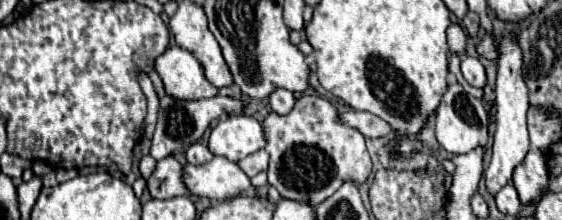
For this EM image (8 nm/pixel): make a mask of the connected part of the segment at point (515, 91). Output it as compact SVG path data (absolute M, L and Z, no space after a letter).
M502 36L500 42L500 58L498 58L498 76L496 76L496 132L492 142L492 160L484 170L486 188L490 194L496 194L502 186L508 184L516 164L524 160L528 154L528 130L526 130L526 110L528 110L528 86L522 76L522 50L516 36Z

